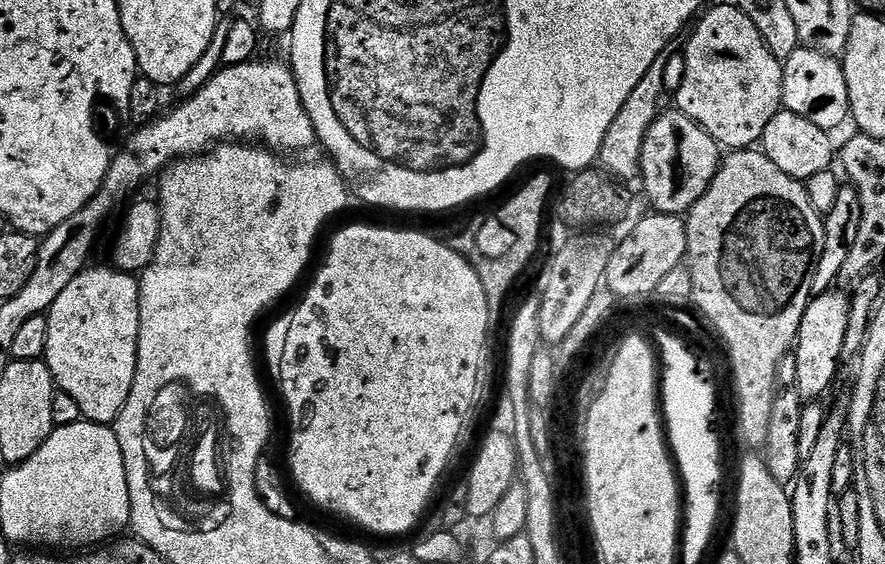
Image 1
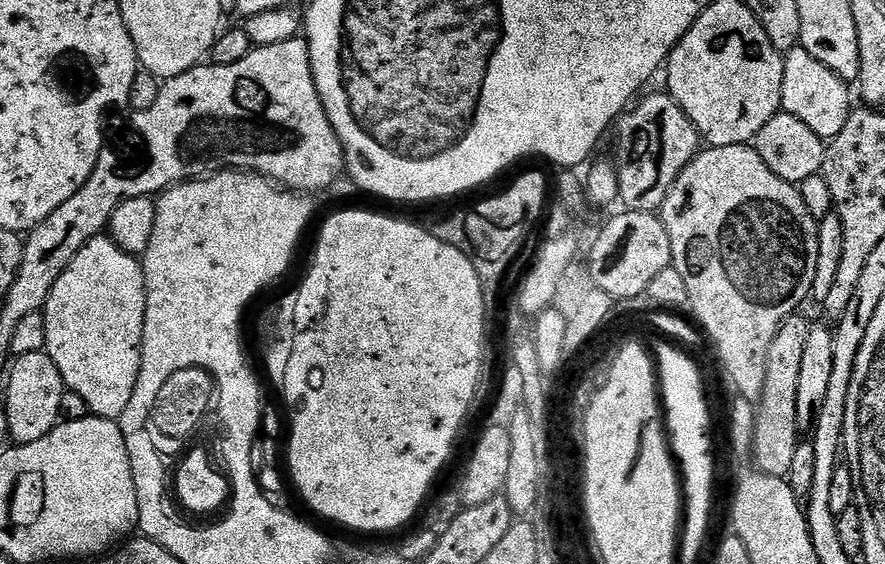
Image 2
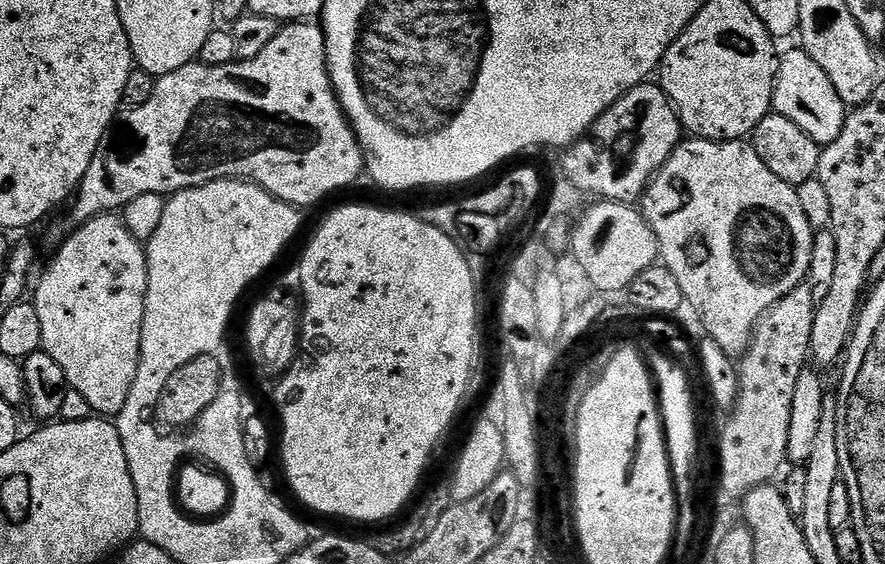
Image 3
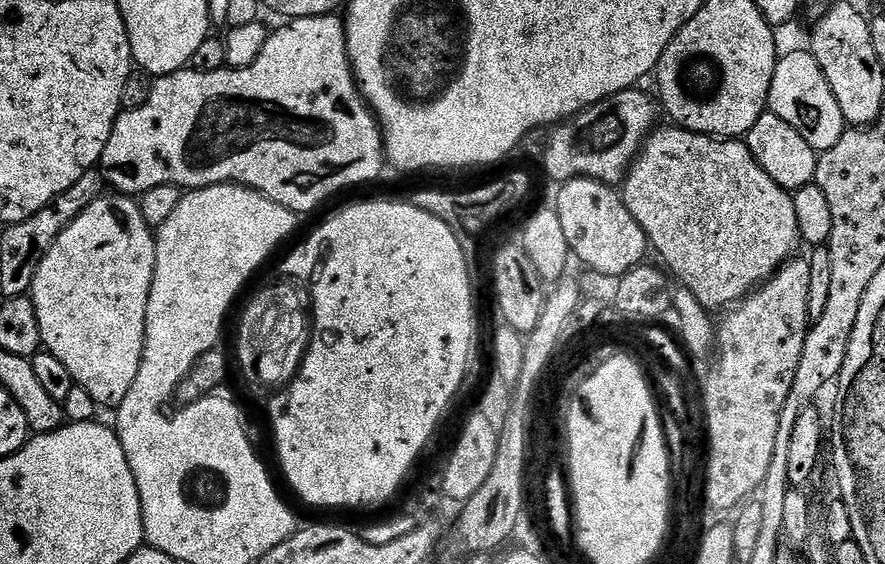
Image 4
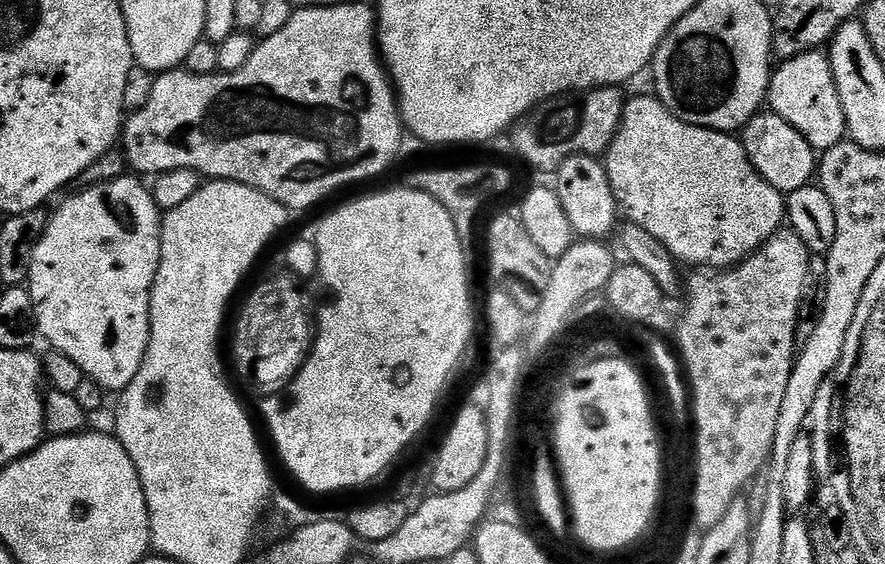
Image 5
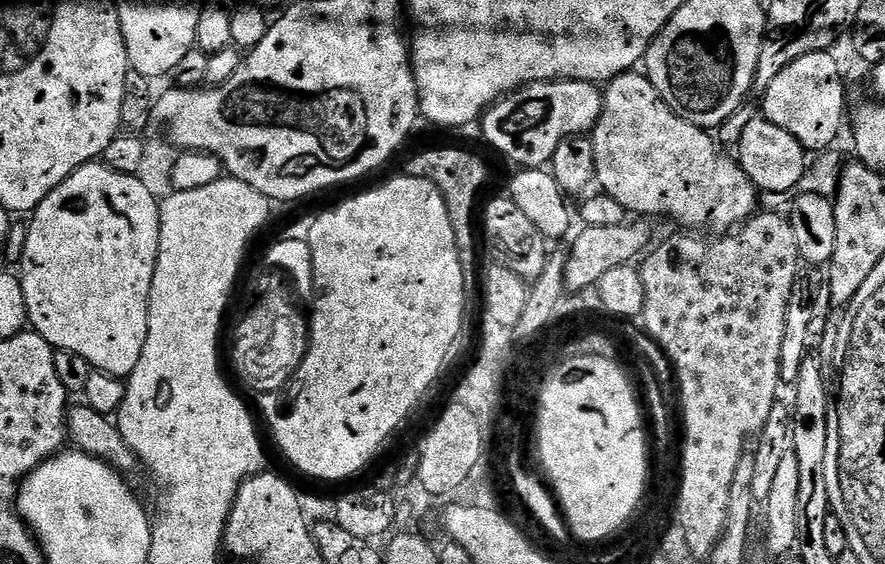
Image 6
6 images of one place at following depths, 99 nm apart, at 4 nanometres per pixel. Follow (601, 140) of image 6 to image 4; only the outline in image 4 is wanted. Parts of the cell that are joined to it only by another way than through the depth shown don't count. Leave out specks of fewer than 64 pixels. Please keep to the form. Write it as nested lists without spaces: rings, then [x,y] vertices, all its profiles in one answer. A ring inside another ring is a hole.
[[[679,126],[667,127],[657,127],[644,141],[643,148],[633,160],[632,167],[628,169],[628,175],[622,181],[624,204],[630,210],[630,214],[634,214],[638,226],[642,226],[654,252],[657,252],[664,259],[662,261],[663,267],[677,281],[680,279],[679,283],[688,288],[704,308],[707,310],[715,310],[714,308],[724,310],[735,304],[736,301],[744,299],[761,282],[770,279],[787,260],[793,259],[795,252],[792,251],[798,246],[801,247],[802,241],[798,230],[798,218],[794,214],[792,193],[787,192],[782,186],[778,186],[778,182],[774,182],[774,178],[770,178],[770,174],[766,174],[766,170],[762,170],[762,166],[758,166],[754,154],[750,154],[748,145],[743,139],[703,136],[697,132],[688,132]]]

